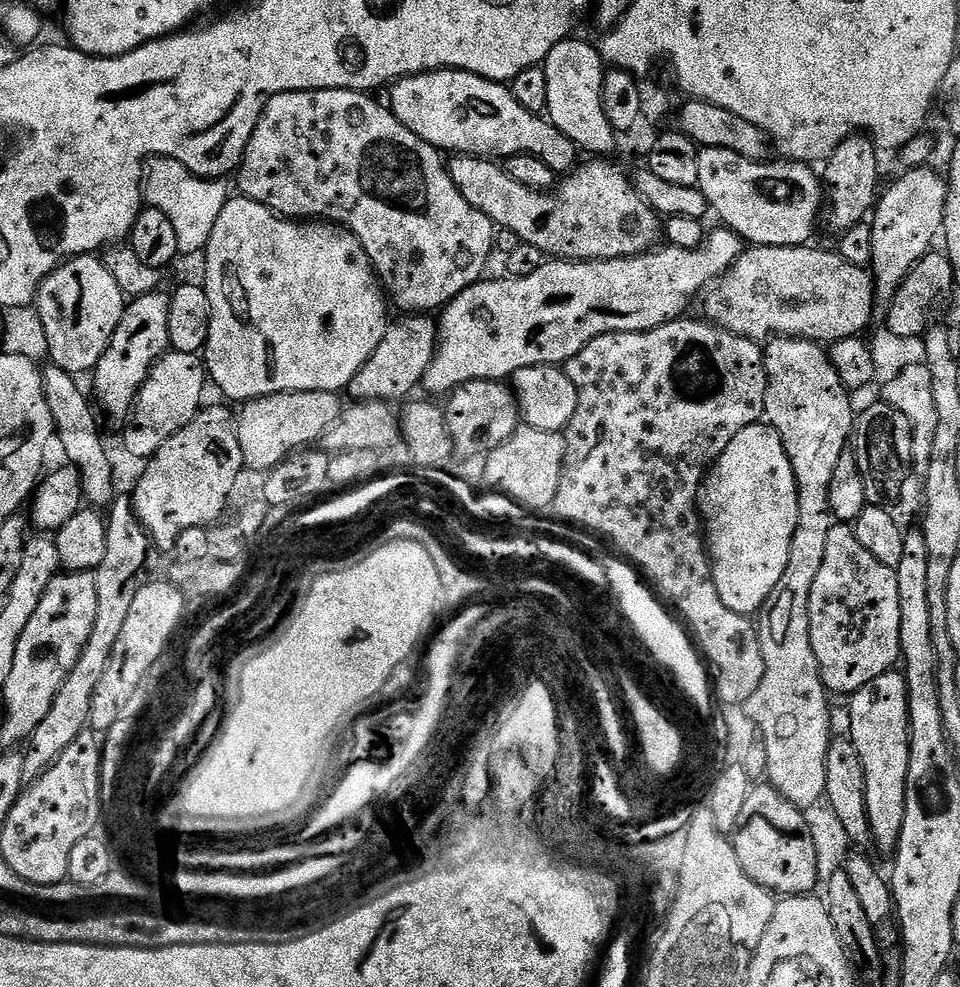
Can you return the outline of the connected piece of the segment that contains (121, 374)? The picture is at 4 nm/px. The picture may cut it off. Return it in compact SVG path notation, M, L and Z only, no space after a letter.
M157 290L155 292L151 292L150 294L142 294L141 296L137 296L135 298L129 299L127 301L124 313L122 314L122 322L118 322L118 330L114 330L114 338L110 342L110 346L106 350L106 354L102 354L102 358L98 362L98 366L94 370L94 375L91 377L92 384L96 387L96 396L95 399L98 401L100 399L99 407L102 409L104 407L104 412L108 416L121 416L121 418L127 417L129 413L132 411L132 403L136 401L136 395L138 394L138 390L142 386L142 382L146 377L150 374L150 370L156 365L156 361L160 359L161 356L164 355L165 352L169 351L170 345L168 342L168 319L170 318L170 295L167 291Z

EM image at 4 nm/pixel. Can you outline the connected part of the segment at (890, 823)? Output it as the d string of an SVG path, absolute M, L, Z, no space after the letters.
M903 671L878 674L874 682L866 682L862 690L851 693L848 704L848 728L854 749L865 772L866 814L869 816L871 843L880 852L895 853L902 834L902 820L906 818L906 782L910 770L910 729L908 727L908 680Z

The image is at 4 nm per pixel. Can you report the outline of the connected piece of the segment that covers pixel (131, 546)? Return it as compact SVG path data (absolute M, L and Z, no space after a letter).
M128 494L117 495L106 512L108 529L106 530L106 558L102 558L102 566L94 570L98 586L98 614L94 618L94 630L90 630L90 638L70 670L66 682L62 682L62 690L54 697L54 706L50 706L50 714L38 722L32 739L27 745L28 752L23 753L24 765L22 774L25 781L36 780L46 769L58 759L62 750L78 738L89 727L92 715L90 706L94 702L94 690L98 690L98 682L102 682L106 674L106 666L110 666L110 654L114 654L114 642L122 635L122 626L130 615L130 605L142 590L142 586L153 579L156 568L158 549L152 543L148 532L136 517L132 509L132 498Z

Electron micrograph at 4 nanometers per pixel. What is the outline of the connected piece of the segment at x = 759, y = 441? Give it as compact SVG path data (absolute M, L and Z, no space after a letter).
M751 424L734 434L734 442L726 446L700 485L698 511L722 602L738 614L755 617L778 586L778 578L786 574L790 542L798 526L796 475L771 424Z

